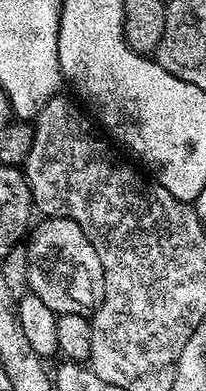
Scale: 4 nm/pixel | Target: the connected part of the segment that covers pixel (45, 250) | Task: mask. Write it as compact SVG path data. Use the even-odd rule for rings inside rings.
M45 217L42 222L33 238L27 241L28 292L38 296L56 315L92 314L100 305L105 290L103 263L99 263L95 247L87 235L83 235L79 223L70 218Z

